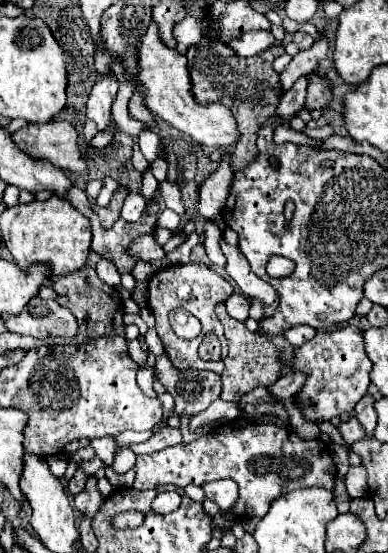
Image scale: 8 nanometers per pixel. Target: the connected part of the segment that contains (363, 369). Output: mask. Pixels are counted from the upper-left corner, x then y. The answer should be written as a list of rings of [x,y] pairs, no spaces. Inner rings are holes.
[[[343,325],[333,331],[317,333],[311,341],[295,349],[293,371],[305,373],[307,377],[305,385],[297,393],[297,407],[307,421],[331,421],[331,417],[339,417],[355,409],[371,385],[371,361],[363,347],[363,331],[353,325]]]

